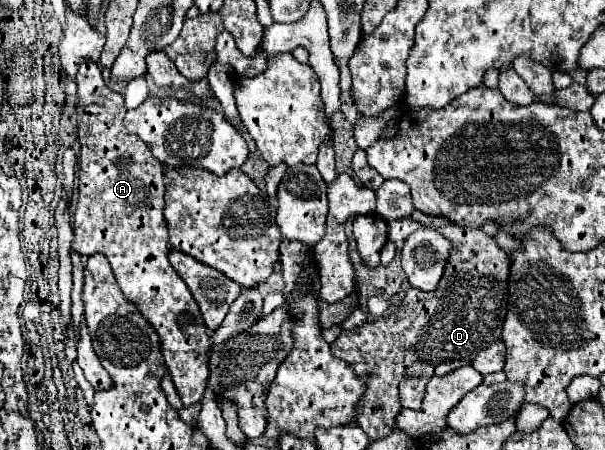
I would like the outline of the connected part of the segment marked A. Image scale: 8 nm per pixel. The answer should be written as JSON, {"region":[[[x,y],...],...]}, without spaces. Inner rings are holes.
{"region":[[[81,60],[79,72],[75,76],[77,88],[85,92],[77,92],[77,124],[79,124],[79,142],[81,142],[81,156],[79,156],[79,204],[73,216],[75,222],[75,240],[71,248],[83,256],[91,256],[101,252],[107,256],[113,274],[117,278],[119,288],[123,294],[137,306],[137,310],[153,324],[161,338],[161,350],[165,364],[169,368],[171,380],[183,400],[185,406],[197,404],[207,388],[209,380],[209,350],[211,338],[207,334],[207,326],[199,312],[197,302],[193,300],[189,288],[179,278],[179,274],[169,264],[169,240],[167,240],[167,224],[163,218],[163,166],[153,154],[149,152],[147,144],[137,136],[129,134],[123,126],[125,106],[123,96],[117,92],[109,92],[105,88],[105,80],[101,70],[91,60]]]}

